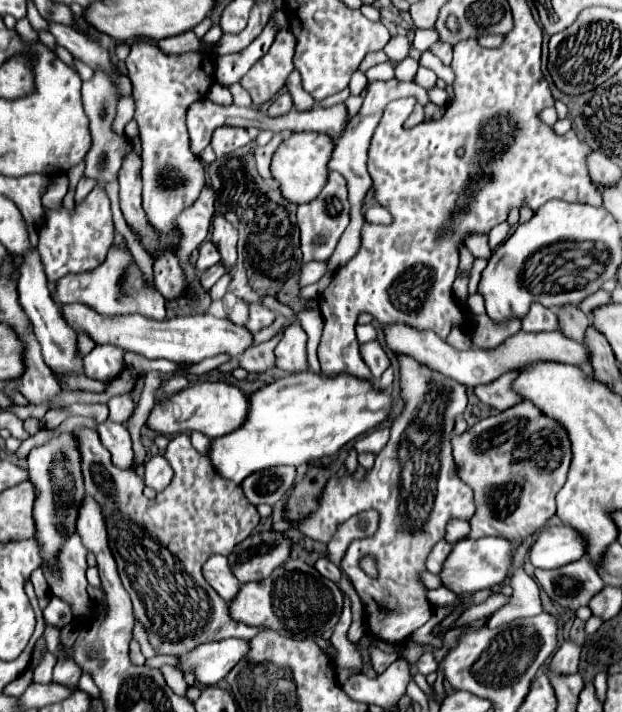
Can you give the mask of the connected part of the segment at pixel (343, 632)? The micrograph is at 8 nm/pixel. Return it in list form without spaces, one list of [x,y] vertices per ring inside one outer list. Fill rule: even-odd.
[[[349,600],[343,606],[343,614],[331,634],[331,644],[337,648],[337,668],[345,668],[345,670],[361,670],[363,668],[363,656],[357,650],[357,646],[347,638],[347,630],[351,624],[351,608],[349,608]]]

